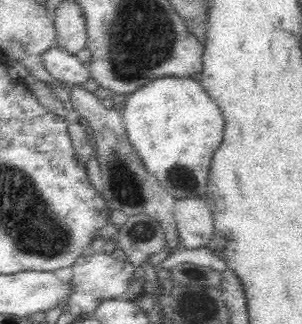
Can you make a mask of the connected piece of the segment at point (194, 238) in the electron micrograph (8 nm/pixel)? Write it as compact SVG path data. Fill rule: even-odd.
M178 199L173 213L180 246L195 249L206 247L210 243L215 227L205 199Z

